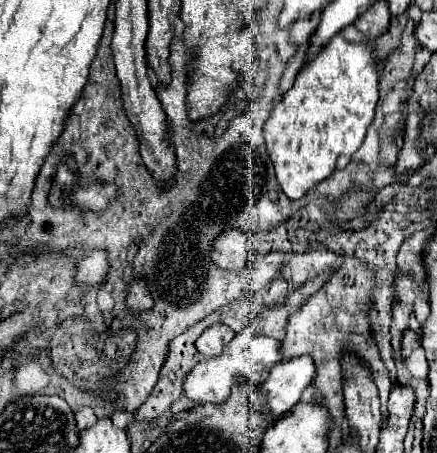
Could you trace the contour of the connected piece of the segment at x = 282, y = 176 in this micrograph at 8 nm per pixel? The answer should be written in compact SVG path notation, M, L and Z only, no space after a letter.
M335 35L335 39L331 39L319 49L315 59L303 65L303 69L297 73L293 87L281 97L271 117L263 125L263 137L271 161L275 165L275 175L279 179L283 193L289 199L301 199L311 187L315 187L333 173L335 163L341 155L351 157L361 147L367 135L367 127L373 121L377 99L379 99L379 69L375 47L371 43L365 41L355 43L343 39L341 35Z

